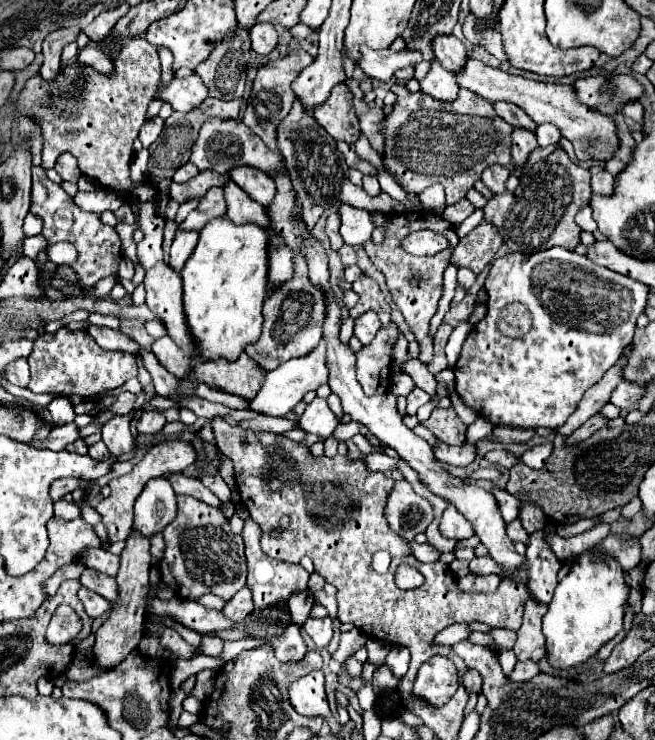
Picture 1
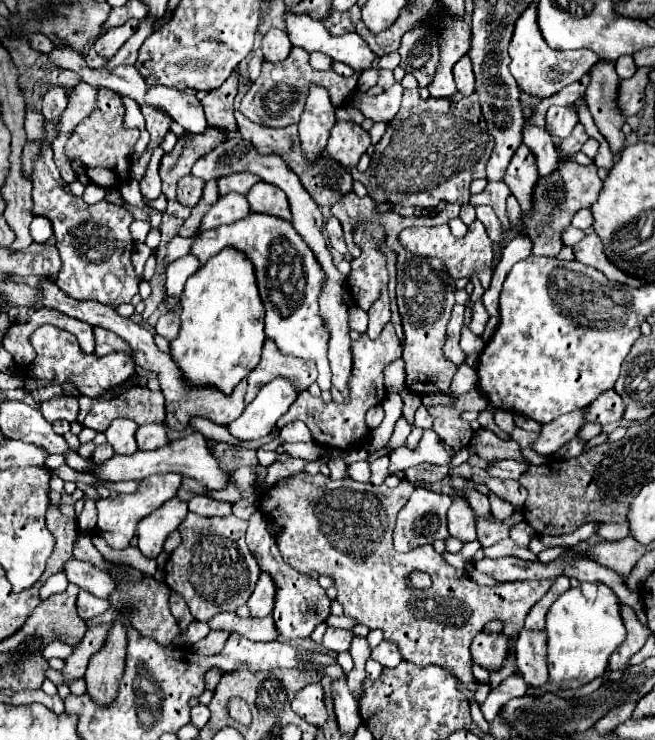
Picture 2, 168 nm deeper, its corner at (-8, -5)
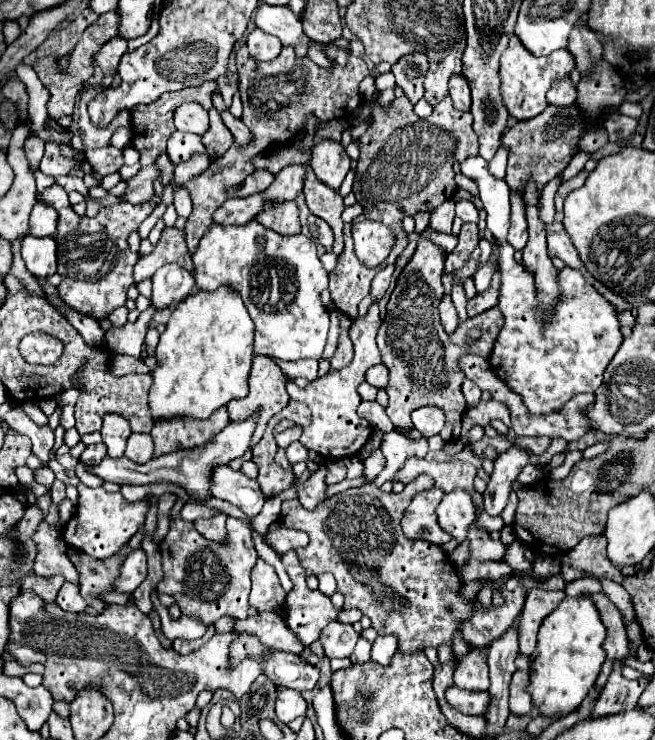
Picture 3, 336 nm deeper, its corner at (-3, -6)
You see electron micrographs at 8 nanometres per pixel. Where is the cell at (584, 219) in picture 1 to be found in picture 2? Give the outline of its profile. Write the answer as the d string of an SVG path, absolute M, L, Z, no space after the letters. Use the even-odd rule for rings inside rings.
M580 209L574 217L572 217L572 227L576 229L582 229L582 231L592 231L592 217L590 217L590 211L588 209Z

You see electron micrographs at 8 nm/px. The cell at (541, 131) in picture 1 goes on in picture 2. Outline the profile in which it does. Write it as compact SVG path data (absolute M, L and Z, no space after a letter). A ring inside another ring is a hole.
M548 107L548 113L546 113L546 129L552 137L556 139L564 139L572 133L572 127L576 125L578 121L578 115L572 107Z

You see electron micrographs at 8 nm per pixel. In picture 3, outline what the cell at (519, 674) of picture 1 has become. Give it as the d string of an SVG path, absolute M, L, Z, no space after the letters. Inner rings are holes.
M457 686L447 690L447 702L457 708L463 714L475 714L475 716L485 716L487 706L491 702L489 692L471 692L471 690L461 690Z

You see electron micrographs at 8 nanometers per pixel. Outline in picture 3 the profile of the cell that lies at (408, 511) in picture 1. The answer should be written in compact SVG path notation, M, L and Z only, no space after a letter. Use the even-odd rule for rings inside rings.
M437 488L423 490L413 496L409 508L405 510L405 514L401 518L401 528L403 528L405 538L427 540L437 546L451 540L451 536L445 530L441 530L441 526L437 524L435 510L437 510L441 498L443 498L443 492Z

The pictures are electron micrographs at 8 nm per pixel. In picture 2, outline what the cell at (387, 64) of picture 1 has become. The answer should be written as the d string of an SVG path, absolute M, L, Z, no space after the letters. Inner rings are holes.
M284 11L284 23L292 45L302 47L304 51L320 51L334 61L346 63L352 69L370 69L374 61L374 53L366 45L366 41L358 33L346 33L334 37L326 31L326 27L304 15L304 13L290 13Z

